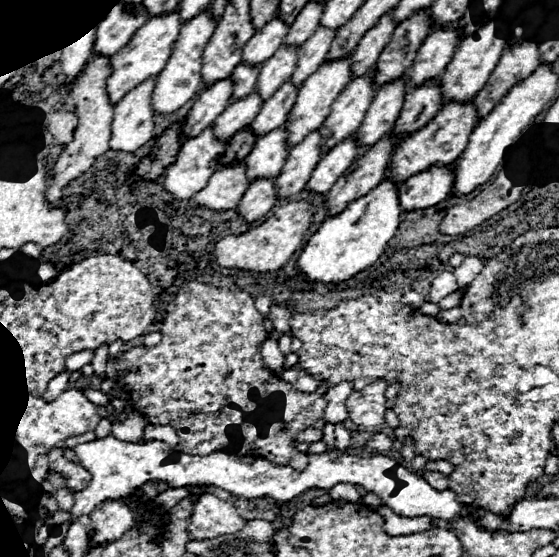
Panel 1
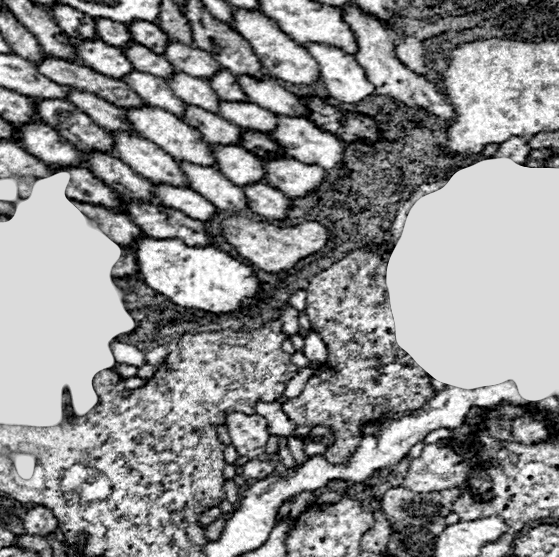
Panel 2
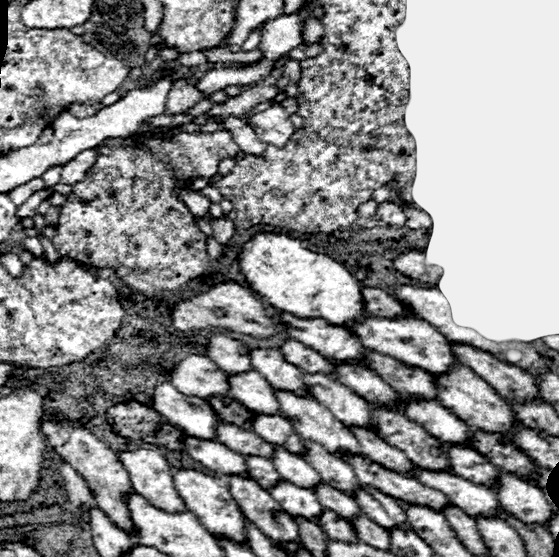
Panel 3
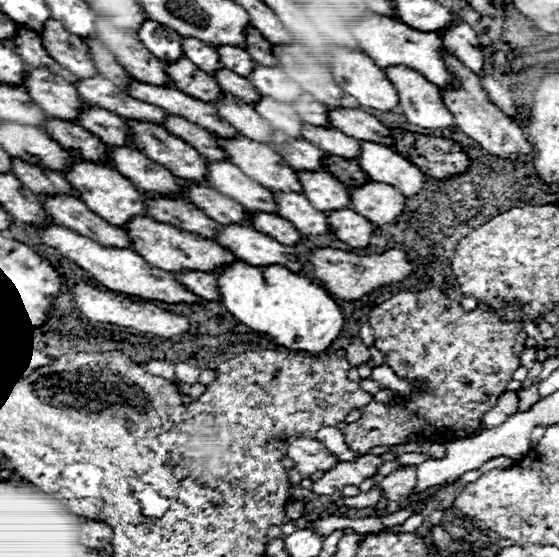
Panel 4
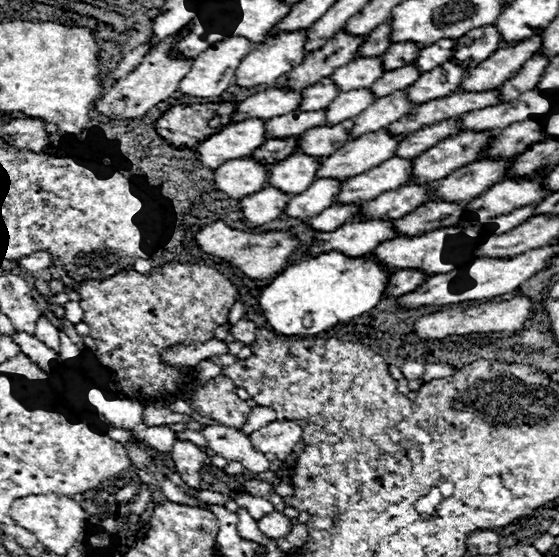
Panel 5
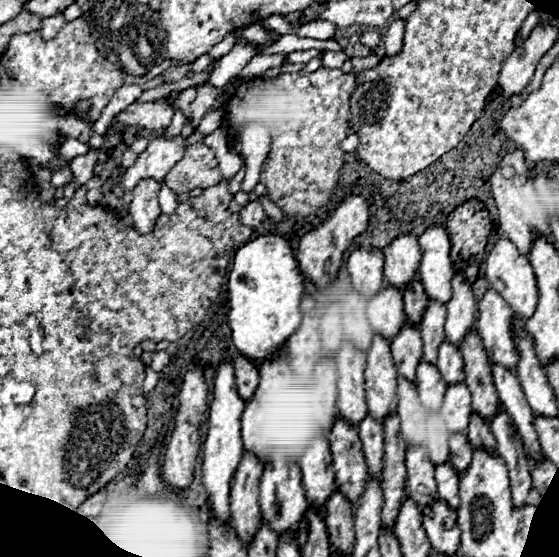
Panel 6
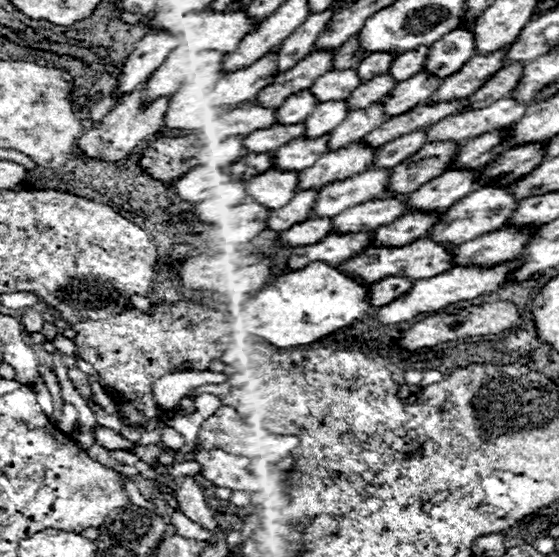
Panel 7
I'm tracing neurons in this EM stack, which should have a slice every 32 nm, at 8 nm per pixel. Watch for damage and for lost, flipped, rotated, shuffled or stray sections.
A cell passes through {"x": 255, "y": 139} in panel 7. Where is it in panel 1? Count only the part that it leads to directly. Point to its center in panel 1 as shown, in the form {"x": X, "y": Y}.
{"x": 234, "y": 119}

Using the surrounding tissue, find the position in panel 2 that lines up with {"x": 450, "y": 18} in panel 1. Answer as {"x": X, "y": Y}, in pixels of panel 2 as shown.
{"x": 9, "y": 114}

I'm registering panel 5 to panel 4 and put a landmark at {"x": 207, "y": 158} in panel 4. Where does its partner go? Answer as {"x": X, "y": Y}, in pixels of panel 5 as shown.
{"x": 419, "y": 154}

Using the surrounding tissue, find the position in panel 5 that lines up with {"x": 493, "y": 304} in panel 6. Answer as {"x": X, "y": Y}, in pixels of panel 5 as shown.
{"x": 245, "y": 77}

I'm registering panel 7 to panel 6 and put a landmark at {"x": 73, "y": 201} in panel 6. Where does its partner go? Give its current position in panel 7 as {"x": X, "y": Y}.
{"x": 296, "y": 517}

